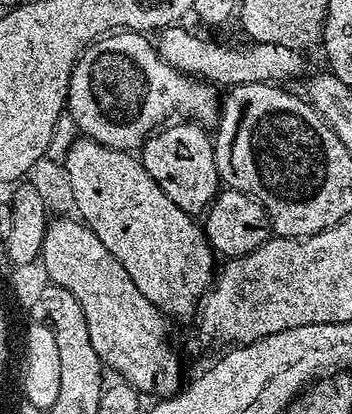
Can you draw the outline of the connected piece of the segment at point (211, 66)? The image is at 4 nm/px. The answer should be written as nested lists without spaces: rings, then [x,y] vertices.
[[[170,26],[156,33],[157,52],[171,66],[175,66],[186,76],[204,80],[214,86],[232,86],[235,84],[267,84],[270,82],[285,82],[296,76],[304,77],[305,60],[298,49],[278,44],[215,44],[203,36],[181,28],[185,26]]]

